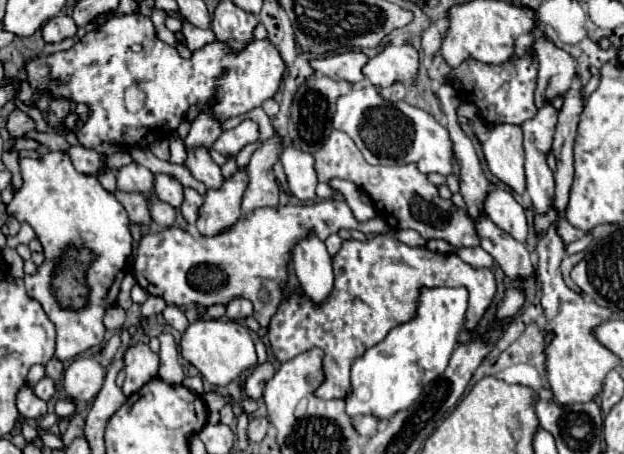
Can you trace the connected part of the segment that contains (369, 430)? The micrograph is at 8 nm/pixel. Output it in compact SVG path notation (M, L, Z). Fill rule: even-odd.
M356 416L354 418L354 424L356 424L356 430L360 432L360 436L370 438L370 436L376 434L378 420L372 420L372 416Z

